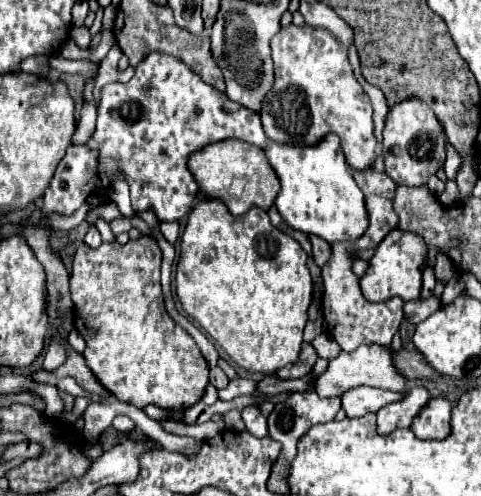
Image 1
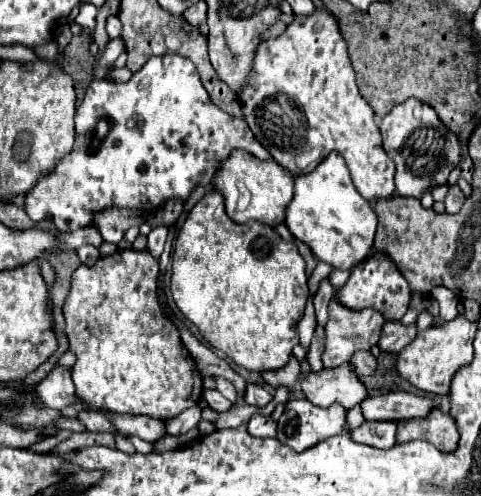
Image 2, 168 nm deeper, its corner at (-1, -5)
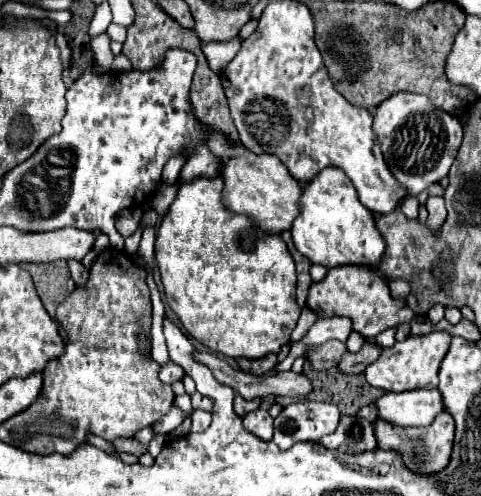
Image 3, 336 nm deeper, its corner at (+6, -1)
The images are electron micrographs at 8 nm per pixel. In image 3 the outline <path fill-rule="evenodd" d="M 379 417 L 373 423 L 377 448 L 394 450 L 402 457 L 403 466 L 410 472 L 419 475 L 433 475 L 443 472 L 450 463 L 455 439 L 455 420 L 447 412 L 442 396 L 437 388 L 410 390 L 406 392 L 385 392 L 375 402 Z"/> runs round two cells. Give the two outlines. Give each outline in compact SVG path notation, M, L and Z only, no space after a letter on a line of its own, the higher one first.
M437 388L385 392L375 406L382 420L402 427L428 426L445 409Z
M446 409L428 425L423 427L402 427L378 417L373 423L377 448L394 450L402 457L403 466L419 475L433 475L443 472L450 463L455 439L455 420Z

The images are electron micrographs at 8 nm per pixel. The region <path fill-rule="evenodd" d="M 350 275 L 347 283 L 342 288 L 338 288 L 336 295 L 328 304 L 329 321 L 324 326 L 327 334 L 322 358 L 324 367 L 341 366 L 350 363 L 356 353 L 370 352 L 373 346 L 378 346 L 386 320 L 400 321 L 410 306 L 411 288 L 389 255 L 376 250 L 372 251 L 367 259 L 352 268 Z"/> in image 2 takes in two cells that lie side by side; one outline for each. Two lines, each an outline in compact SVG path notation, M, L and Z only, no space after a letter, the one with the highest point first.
M372 251L367 259L352 268L347 283L336 291L336 298L352 310L371 308L385 315L386 320L400 321L409 308L412 291L401 271L389 255Z
M333 297L328 304L329 321L324 326L327 334L325 352L323 353L324 367L337 367L354 358L354 354L360 352L370 352L373 346L378 346L379 340L382 338L382 330L386 322L384 314L371 308L363 310L352 310L348 306L344 306L340 300Z

